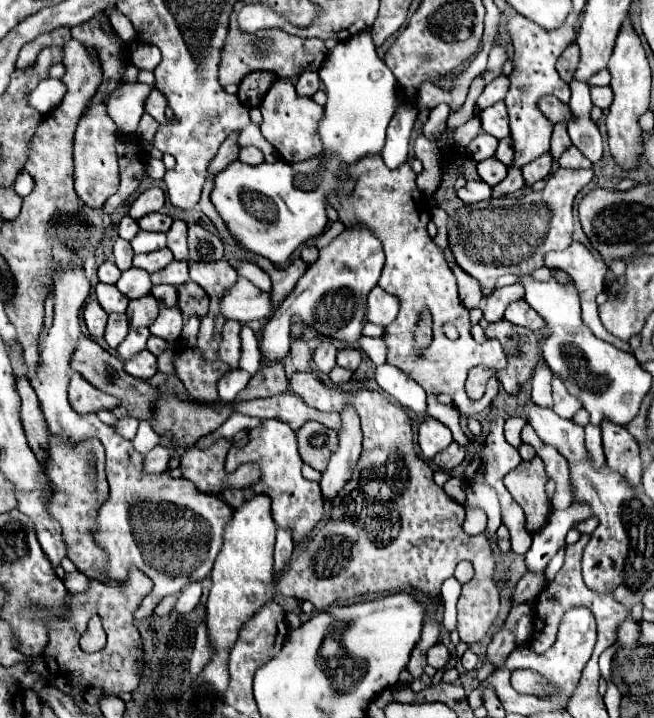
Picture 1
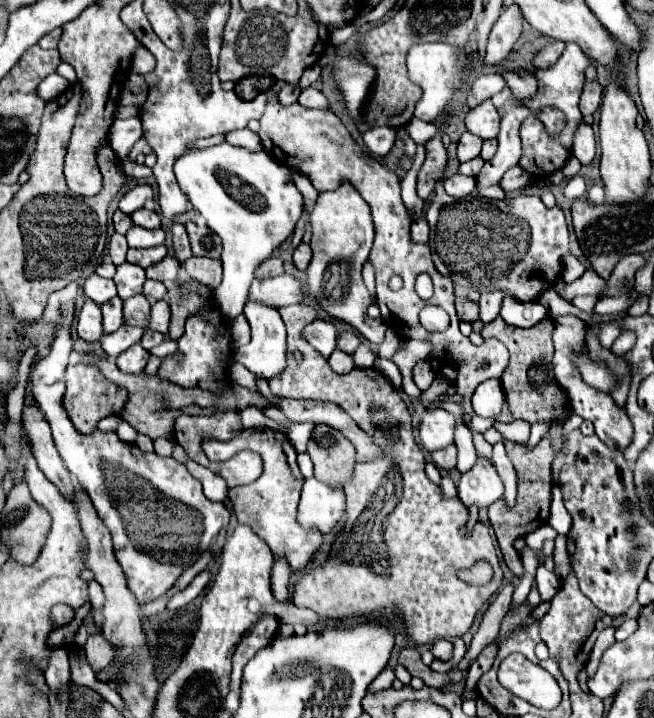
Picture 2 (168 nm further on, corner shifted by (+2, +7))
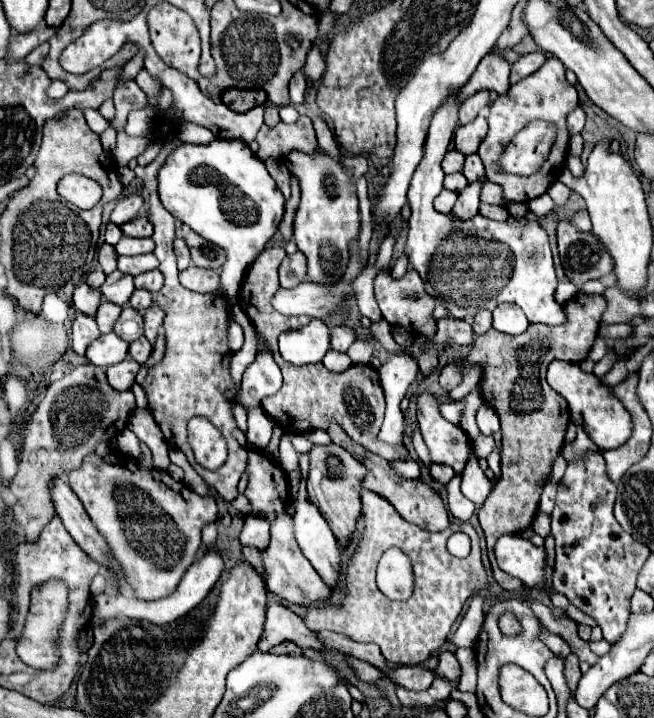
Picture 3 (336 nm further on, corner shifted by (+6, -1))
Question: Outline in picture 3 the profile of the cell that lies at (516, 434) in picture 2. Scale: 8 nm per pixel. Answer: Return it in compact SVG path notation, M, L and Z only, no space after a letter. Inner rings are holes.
M479 436L477 440L473 440L473 450L477 454L477 458L487 458L491 454L491 446L495 446L491 436Z

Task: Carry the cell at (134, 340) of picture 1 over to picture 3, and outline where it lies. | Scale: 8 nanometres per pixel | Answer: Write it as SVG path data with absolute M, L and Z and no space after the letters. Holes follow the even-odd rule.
M109 332L109 334L99 336L95 342L91 342L85 356L89 358L91 364L95 364L99 368L109 368L127 358L127 348L129 348L129 344L125 340L121 340L113 332Z

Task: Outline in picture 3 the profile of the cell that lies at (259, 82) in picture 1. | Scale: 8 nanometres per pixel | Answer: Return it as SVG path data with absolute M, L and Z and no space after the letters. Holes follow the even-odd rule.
M229 88L223 92L223 104L231 108L233 112L247 112L255 106L263 106L267 102L265 92L261 90L239 90L239 88Z

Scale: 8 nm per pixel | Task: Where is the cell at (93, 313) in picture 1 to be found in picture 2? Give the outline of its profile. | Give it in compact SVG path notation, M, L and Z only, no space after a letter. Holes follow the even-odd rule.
M85 300L79 318L77 318L77 334L83 340L99 340L103 336L101 328L101 308L93 300Z

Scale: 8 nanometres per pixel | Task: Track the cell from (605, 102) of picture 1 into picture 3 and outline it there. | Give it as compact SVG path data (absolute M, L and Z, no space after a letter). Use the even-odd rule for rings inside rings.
M579 106L577 110L573 110L573 112L567 116L567 132L569 132L569 136L581 134L583 126L585 126L585 112L583 112L583 108Z

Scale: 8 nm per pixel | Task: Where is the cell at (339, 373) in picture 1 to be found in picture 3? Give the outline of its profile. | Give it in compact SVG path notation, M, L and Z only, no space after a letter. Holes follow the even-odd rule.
M327 350L325 358L323 358L325 368L329 368L331 372L345 372L345 368L349 368L353 362L345 352L337 352L337 350Z

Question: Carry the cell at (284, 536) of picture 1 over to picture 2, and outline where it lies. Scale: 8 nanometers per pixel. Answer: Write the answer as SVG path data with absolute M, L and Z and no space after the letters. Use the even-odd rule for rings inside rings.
M275 558L271 572L271 586L277 600L289 600L289 576L291 568L285 558Z

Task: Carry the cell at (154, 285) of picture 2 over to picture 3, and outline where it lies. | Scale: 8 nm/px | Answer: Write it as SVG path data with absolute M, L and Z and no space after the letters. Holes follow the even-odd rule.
M135 290L133 294L131 294L131 298L129 298L129 302L127 302L131 308L135 308L137 312L145 312L151 304L153 304L153 300L151 300L151 294L147 292L147 290Z

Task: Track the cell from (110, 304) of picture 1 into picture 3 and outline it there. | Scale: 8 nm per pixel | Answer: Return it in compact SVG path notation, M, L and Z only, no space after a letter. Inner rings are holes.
M87 284L77 286L75 292L73 292L73 306L81 314L95 316L97 308L99 308L99 302L101 302L101 292L95 290L95 288L89 288Z

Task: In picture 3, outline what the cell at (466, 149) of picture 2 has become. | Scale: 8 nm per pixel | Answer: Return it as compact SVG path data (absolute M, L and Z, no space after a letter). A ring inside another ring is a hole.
M449 150L441 162L441 168L445 174L453 174L453 172L461 172L461 164L465 162L465 156L461 156L461 152L457 150Z

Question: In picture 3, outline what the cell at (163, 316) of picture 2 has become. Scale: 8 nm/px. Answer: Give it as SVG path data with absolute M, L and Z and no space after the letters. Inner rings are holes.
M153 304L153 306L149 306L145 310L145 314L143 314L143 320L145 320L145 338L149 342L153 342L157 338L159 326L163 324L163 318L165 318L165 312L157 304Z

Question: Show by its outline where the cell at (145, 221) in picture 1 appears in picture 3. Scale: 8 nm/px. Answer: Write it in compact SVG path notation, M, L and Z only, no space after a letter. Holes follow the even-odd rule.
M145 216L133 218L133 220L125 222L125 224L121 224L119 228L121 228L121 232L125 236L133 236L133 238L145 238L145 236L153 234L153 224Z

